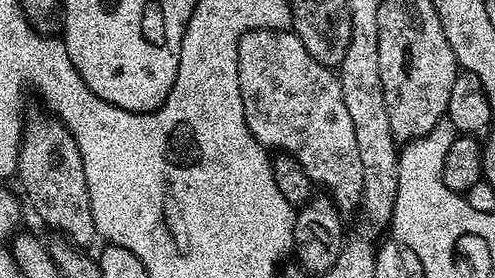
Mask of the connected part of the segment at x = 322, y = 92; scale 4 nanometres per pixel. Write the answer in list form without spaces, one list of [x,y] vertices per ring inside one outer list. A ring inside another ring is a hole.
[[[256,28],[239,38],[239,50],[237,51],[237,69],[239,70],[239,94],[243,94],[243,114],[247,118],[247,130],[251,130],[253,137],[260,142],[266,150],[276,150],[281,154],[288,154],[303,166],[303,170],[309,175],[314,185],[321,184],[330,200],[337,205],[342,213],[356,213],[361,203],[363,194],[363,161],[359,159],[359,142],[355,142],[355,126],[351,122],[351,114],[347,111],[347,102],[343,102],[343,90],[341,89],[341,77],[334,69],[323,66],[307,54],[307,46],[299,42],[299,38],[291,30],[274,30],[272,28]]]

